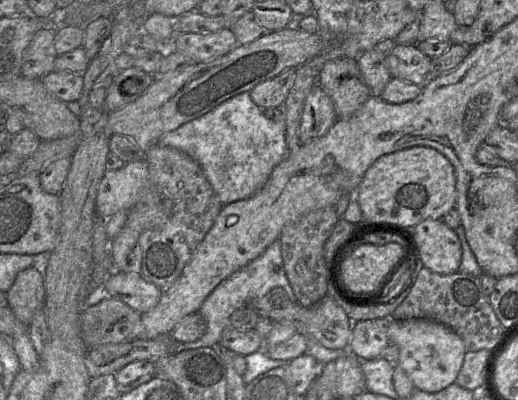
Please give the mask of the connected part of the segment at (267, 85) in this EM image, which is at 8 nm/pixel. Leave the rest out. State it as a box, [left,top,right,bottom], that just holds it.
[249,68,296,108]

